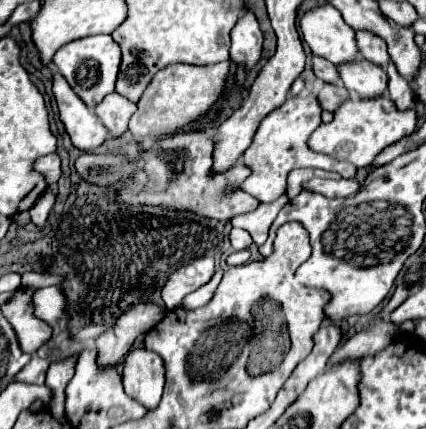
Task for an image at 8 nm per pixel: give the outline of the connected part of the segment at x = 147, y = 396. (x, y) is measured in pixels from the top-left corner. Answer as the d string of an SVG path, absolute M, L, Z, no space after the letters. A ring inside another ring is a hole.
M145 349L129 351L123 367L123 387L129 397L137 399L143 407L151 411L161 401L163 383L165 367L157 353Z

